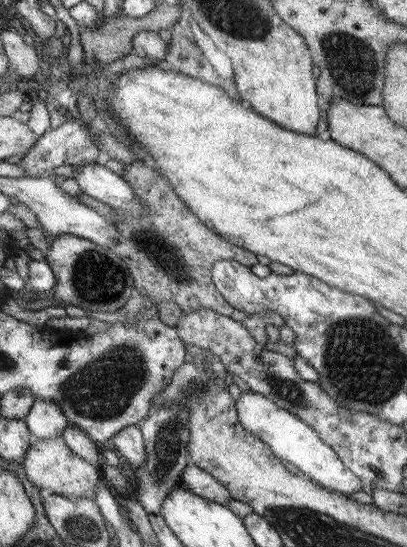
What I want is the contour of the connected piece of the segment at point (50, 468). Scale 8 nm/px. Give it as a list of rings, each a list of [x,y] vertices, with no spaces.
[[[62,436],[53,439],[38,439],[29,448],[25,459],[23,459],[23,469],[27,479],[40,489],[51,489],[53,494],[65,496],[67,499],[89,497],[95,493],[95,487],[99,486],[99,471],[91,463],[87,463],[81,456],[77,456],[67,447]]]

